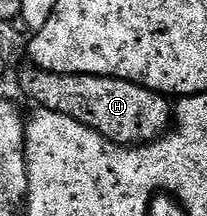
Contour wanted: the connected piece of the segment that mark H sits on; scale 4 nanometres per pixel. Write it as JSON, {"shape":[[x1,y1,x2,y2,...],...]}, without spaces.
{"shape":[[28,66,28,69,20,76,20,88,24,91,26,99,36,103,37,109,45,108,54,110,58,114,66,114,66,118,74,118,82,122,82,126,102,134,102,138,115,144,125,146,148,144,152,140,159,140,174,124,173,105,163,92,155,92,149,88,143,88,140,84,129,80,119,80,113,76,71,76,44,72,41,68]]}

